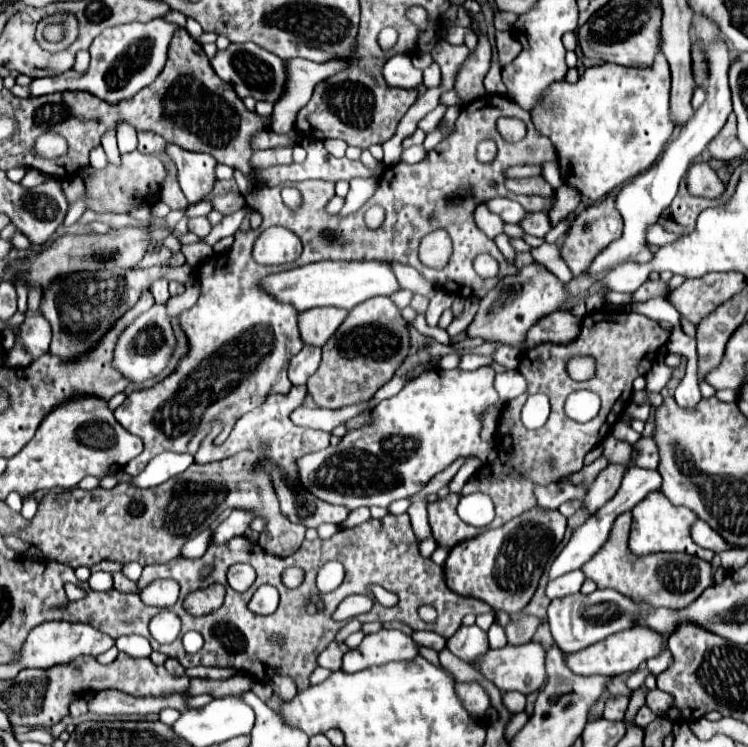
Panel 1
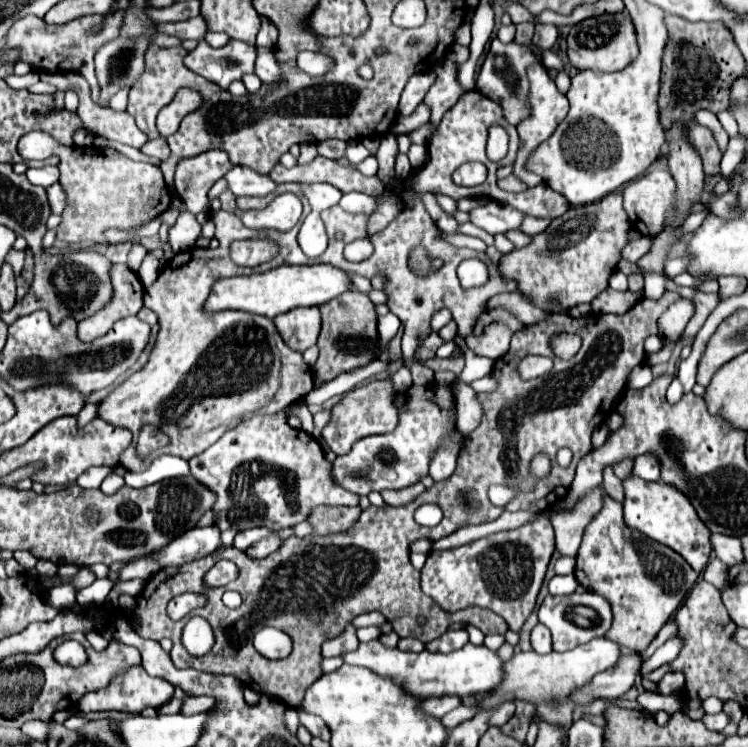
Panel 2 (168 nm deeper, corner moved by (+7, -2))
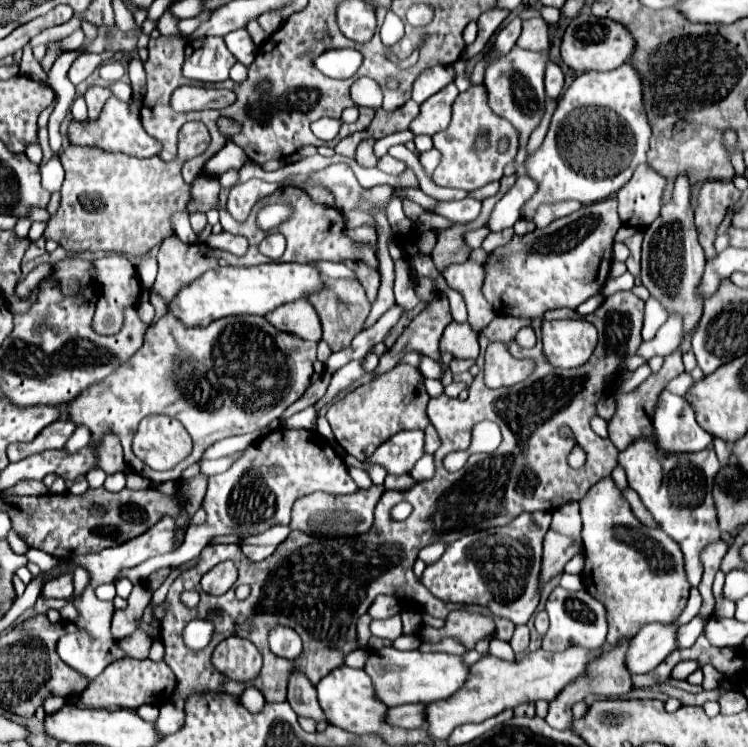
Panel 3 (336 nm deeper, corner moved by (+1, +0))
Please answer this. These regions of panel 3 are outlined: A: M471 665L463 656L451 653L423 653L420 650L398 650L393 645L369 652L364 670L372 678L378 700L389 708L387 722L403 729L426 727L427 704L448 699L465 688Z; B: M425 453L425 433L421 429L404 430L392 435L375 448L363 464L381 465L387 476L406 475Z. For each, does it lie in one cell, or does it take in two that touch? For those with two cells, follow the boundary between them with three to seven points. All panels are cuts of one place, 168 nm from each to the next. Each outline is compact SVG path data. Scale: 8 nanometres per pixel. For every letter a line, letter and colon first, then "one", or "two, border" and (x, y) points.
A: two, border (427, 703), (412, 702), (397, 704), (389, 708)
B: one

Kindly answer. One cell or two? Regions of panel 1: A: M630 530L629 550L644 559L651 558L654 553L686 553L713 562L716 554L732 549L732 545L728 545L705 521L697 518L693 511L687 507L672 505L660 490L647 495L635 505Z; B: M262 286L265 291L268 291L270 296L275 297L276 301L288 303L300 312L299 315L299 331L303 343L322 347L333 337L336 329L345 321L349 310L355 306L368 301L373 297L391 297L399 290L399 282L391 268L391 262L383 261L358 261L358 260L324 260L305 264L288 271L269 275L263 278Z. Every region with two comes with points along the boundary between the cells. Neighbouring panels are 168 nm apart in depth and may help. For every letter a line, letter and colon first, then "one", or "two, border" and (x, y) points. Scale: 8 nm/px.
A: two, border (698, 518), (690, 527), (691, 539), (695, 543), (716, 553)
B: two, border (348, 310), (336, 306), (316, 306), (300, 312)

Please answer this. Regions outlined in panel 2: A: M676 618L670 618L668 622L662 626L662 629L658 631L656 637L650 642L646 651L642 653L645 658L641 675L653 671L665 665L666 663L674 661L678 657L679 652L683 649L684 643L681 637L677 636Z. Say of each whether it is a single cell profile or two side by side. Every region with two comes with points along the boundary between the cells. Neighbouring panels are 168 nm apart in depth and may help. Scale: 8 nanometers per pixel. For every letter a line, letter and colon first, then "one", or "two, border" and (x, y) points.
A: two, border (676, 636), (668, 638), (645, 660)

